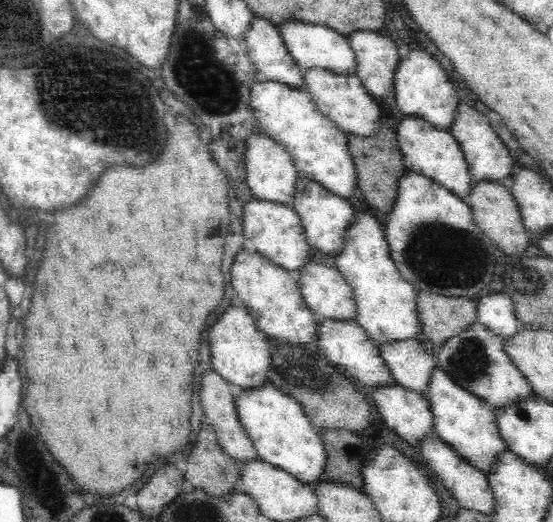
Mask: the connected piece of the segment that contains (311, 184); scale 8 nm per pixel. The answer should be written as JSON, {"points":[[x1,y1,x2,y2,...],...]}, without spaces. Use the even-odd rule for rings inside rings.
{"points":[[298,174,293,186,293,199,290,206,300,219,304,237,310,248,319,249,322,254,336,255,344,242,344,232,351,221,354,207,348,198,330,192,315,180]]}

